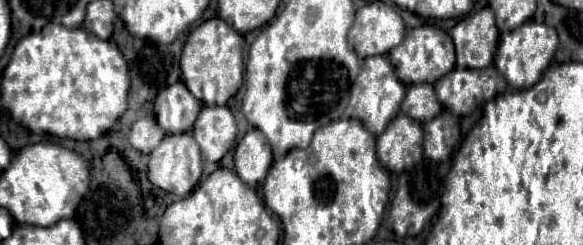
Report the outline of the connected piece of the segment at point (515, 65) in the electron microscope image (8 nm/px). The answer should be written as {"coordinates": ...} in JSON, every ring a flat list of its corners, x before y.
{"coordinates":[[529,20,511,32,499,32,495,68,505,76,505,80,513,88,531,88,541,78,545,68,551,64,555,50,557,50,555,28]]}

